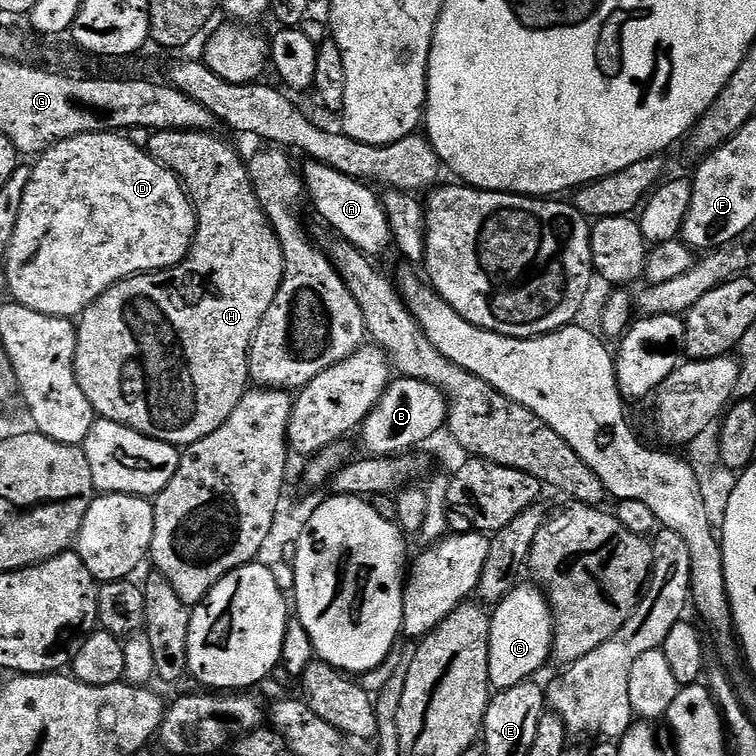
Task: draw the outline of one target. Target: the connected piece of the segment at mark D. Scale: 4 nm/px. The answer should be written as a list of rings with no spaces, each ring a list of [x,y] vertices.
[[[119,132],[82,134],[66,142],[58,142],[35,161],[32,177],[22,194],[17,226],[14,227],[13,238],[10,239],[8,251],[2,260],[2,266],[8,275],[8,292],[15,303],[26,306],[30,310],[38,310],[38,314],[76,318],[118,282],[146,272],[163,272],[165,268],[175,268],[188,257],[188,251],[192,249],[192,240],[196,236],[196,208],[192,205],[192,199],[184,191],[178,176],[174,175],[166,165],[159,164],[153,156],[149,156],[141,145],[139,148],[134,141],[127,140],[126,137],[127,135]]]

